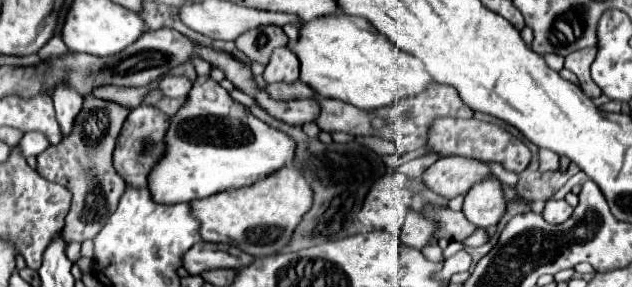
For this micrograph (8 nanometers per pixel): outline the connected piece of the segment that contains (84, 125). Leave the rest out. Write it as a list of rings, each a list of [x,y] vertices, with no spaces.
[[[95,96],[85,98],[83,110],[77,114],[71,134],[65,136],[57,146],[49,146],[39,154],[39,174],[51,182],[63,184],[73,194],[71,210],[63,228],[63,238],[67,238],[67,242],[83,242],[93,238],[117,208],[117,200],[127,184],[115,172],[111,156],[119,130],[129,112],[129,108],[119,106],[117,102],[107,102]]]

